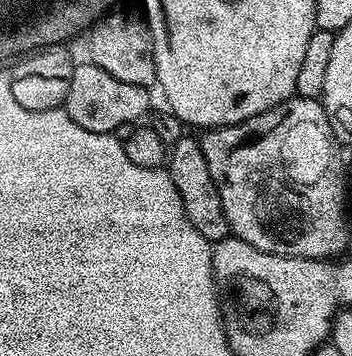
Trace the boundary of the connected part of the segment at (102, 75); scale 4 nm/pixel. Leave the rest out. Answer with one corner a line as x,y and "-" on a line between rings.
83,61
80,67
79,64
72,66
65,110
77,125
81,125
81,129
109,135
120,124
138,124
142,115
151,107
151,94
146,87
129,85
129,81
117,81
117,77
109,77
105,69

